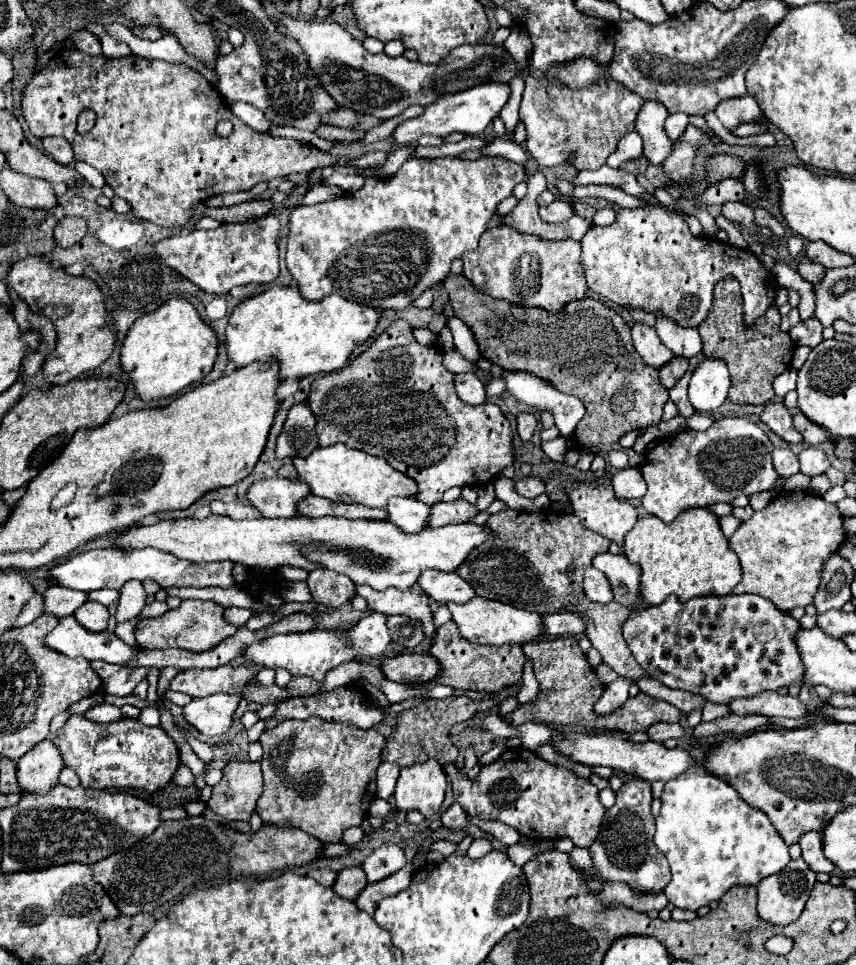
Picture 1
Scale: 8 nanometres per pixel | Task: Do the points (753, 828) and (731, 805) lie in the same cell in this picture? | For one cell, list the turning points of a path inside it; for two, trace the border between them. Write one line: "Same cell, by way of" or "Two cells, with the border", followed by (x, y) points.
Same cell, by way of (750, 831)

